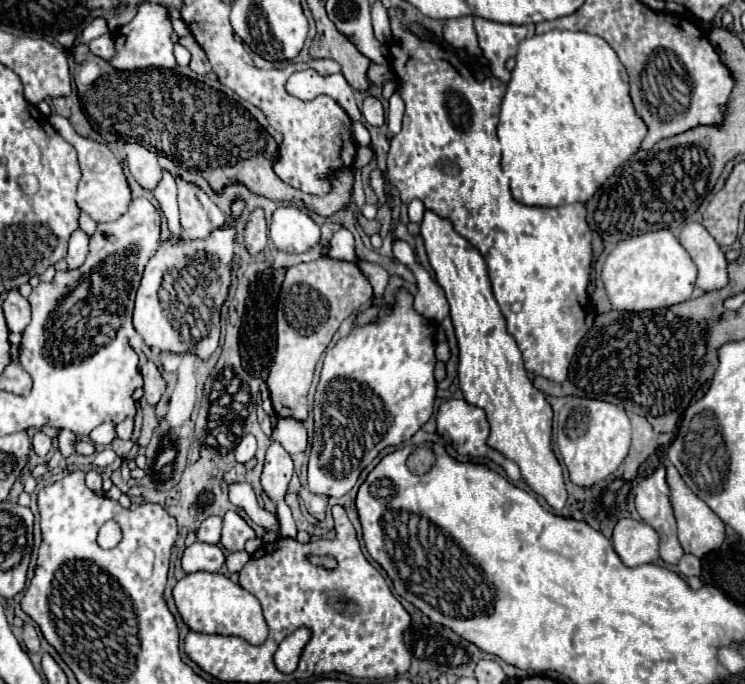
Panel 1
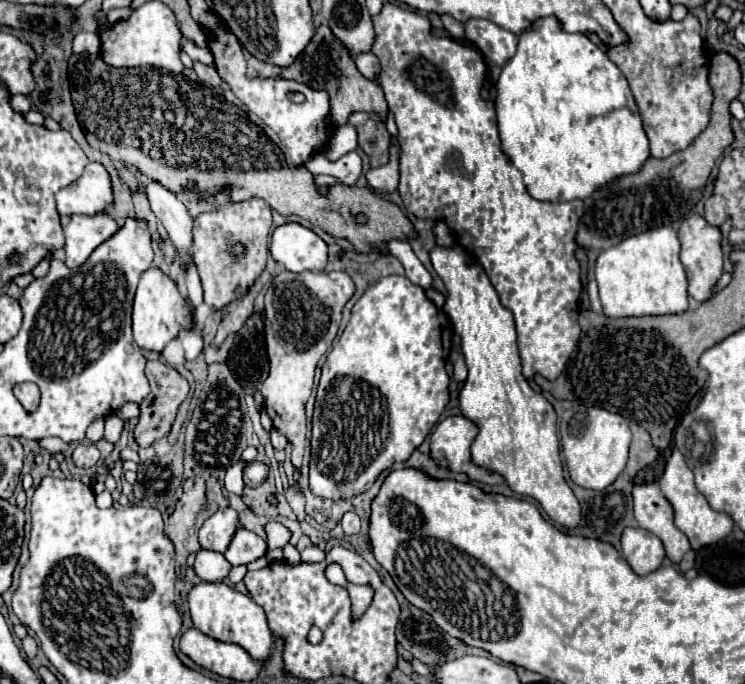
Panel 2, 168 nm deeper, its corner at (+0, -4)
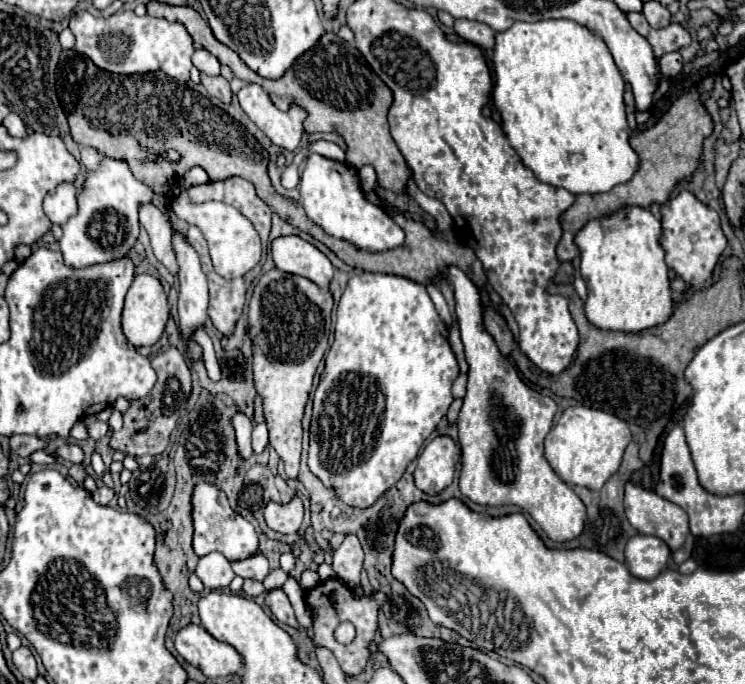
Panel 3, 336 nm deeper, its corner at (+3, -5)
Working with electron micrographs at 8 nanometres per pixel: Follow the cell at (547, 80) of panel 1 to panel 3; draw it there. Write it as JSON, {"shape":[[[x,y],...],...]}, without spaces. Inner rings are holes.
{"shape":[[[548,19],[548,21],[536,21],[536,23],[526,23],[526,21],[514,21],[508,31],[496,33],[496,45],[494,45],[494,91],[492,91],[492,101],[496,109],[500,111],[502,117],[502,131],[512,149],[518,153],[520,161],[524,167],[528,167],[534,177],[542,183],[562,187],[574,195],[582,193],[604,193],[610,191],[612,187],[626,183],[632,179],[632,175],[640,167],[640,157],[630,145],[630,129],[628,129],[628,119],[626,119],[626,107],[624,107],[624,79],[614,65],[614,59],[604,45],[604,41],[598,35],[592,35],[586,27],[568,21],[568,19]]]}

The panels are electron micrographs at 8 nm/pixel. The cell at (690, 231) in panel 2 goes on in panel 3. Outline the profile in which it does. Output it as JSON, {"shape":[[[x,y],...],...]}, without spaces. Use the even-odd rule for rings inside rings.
{"shape":[[[682,191],[662,206],[661,223],[664,227],[662,245],[666,249],[668,267],[694,289],[708,289],[714,283],[714,267],[726,247],[726,237],[722,233],[718,213],[700,203],[692,193]]]}

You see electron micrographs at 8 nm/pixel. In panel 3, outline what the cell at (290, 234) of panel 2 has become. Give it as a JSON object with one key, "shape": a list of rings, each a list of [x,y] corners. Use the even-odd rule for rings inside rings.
{"shape":[[[286,235],[272,241],[274,265],[292,275],[302,275],[320,287],[328,287],[334,267],[330,259],[312,243],[298,235]]]}

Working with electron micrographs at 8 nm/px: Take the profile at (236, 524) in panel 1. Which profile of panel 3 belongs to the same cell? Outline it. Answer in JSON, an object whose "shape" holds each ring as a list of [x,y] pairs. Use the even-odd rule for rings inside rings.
{"shape":[[[262,551],[246,557],[246,559],[240,559],[240,561],[232,561],[232,569],[236,575],[240,577],[252,577],[252,579],[258,579],[262,581],[266,575],[268,575],[268,559]]]}

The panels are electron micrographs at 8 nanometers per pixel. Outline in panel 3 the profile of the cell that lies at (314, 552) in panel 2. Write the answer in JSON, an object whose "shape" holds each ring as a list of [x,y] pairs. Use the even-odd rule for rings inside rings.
{"shape":[[[306,569],[302,573],[300,579],[300,586],[302,587],[302,589],[304,589],[304,591],[306,591],[306,589],[310,589],[314,587],[314,585],[317,585],[319,582],[320,582],[320,578],[317,571]]]}

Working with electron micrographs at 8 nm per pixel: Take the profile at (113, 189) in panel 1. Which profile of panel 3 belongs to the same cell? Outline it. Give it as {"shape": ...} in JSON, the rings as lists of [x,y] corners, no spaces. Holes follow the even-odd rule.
{"shape":[[[66,181],[66,183],[60,183],[56,189],[52,189],[46,195],[44,211],[46,211],[48,219],[52,223],[58,223],[58,225],[64,225],[68,217],[76,215],[78,213],[78,203],[76,203],[74,183]]]}

